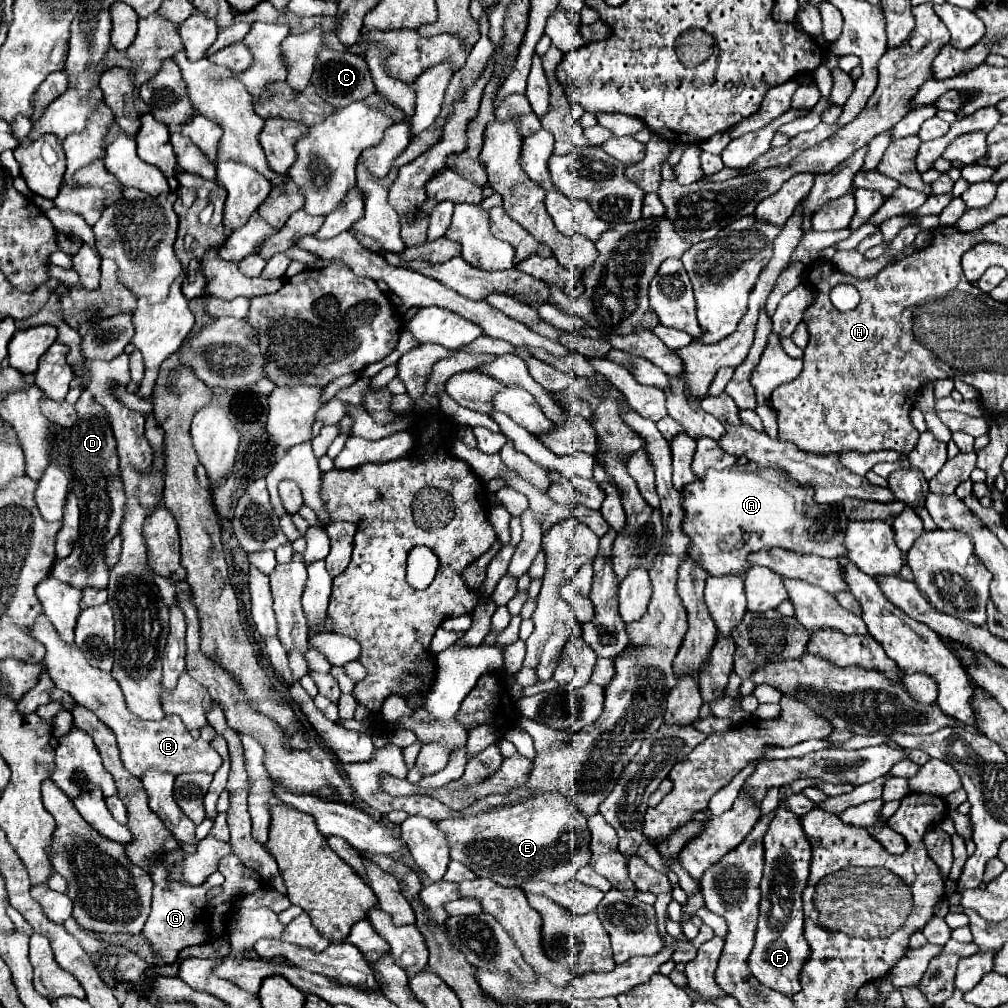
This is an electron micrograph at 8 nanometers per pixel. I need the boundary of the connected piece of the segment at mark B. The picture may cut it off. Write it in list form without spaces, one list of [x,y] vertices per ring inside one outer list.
[[[40,613],[36,618],[36,623],[32,629],[32,637],[38,639],[46,647],[46,667],[50,673],[50,679],[58,689],[68,691],[74,701],[88,711],[92,711],[104,725],[108,725],[114,735],[118,737],[118,747],[120,747],[120,757],[124,767],[136,775],[142,777],[146,771],[156,769],[164,771],[170,775],[182,775],[182,773],[194,773],[194,771],[204,771],[204,773],[216,773],[222,765],[220,755],[212,749],[210,743],[202,741],[200,737],[194,739],[190,731],[186,731],[182,719],[178,715],[166,715],[160,721],[144,721],[138,719],[136,715],[130,713],[126,707],[126,699],[122,695],[122,689],[118,687],[116,679],[110,673],[100,671],[98,667],[92,667],[82,651],[76,647],[70,647],[62,643],[60,635],[54,631],[52,623],[44,613]]]

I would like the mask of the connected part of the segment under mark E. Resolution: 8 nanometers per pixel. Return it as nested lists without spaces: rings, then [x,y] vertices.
[[[538,793],[530,801],[496,807],[476,817],[446,819],[440,821],[440,831],[448,839],[454,861],[504,887],[520,887],[534,879],[544,879],[552,885],[566,883],[576,877],[580,867],[590,863],[592,855],[588,819],[560,793]]]

